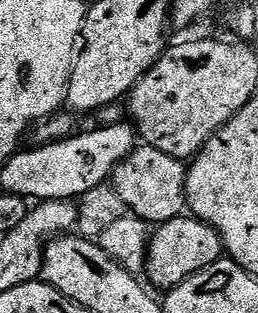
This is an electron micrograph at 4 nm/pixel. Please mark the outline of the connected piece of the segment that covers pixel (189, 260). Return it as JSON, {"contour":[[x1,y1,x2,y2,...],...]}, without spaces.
{"contour":[[191,216,172,218,169,222,159,223,151,235,148,244,147,281,153,287,156,285,160,292,167,292,199,270,205,270,210,264,221,261,224,253,224,241,210,224]]}

